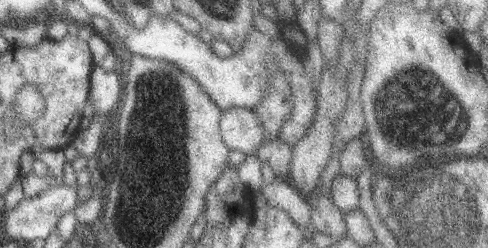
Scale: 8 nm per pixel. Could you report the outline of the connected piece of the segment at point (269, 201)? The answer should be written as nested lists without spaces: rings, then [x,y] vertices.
[[[276,178],[271,183],[260,185],[264,197],[264,203],[269,207],[275,207],[283,211],[298,228],[310,227],[310,206],[306,202],[305,195],[295,191],[286,180]]]

